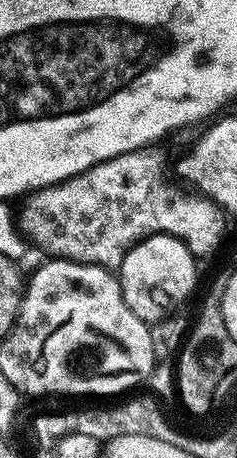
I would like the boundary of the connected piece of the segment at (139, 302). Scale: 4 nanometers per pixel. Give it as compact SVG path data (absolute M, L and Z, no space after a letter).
M153 234L134 246L124 256L116 277L122 285L124 304L140 316L140 320L153 324L179 309L178 305L189 296L198 282L196 256L178 238L171 234Z

